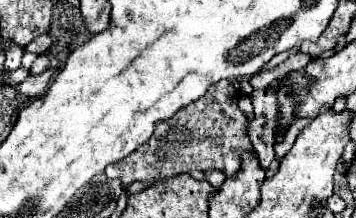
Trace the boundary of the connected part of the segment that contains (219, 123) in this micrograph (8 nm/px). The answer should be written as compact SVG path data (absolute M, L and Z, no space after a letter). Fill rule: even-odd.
M230 81L212 85L206 91L204 99L182 107L172 119L168 119L168 123L158 123L152 139L144 147L138 147L132 155L128 155L128 159L122 159L120 163L108 167L106 175L118 177L124 185L134 181L156 183L178 173L190 173L192 169L220 169L226 173L226 177L236 175L236 171L240 169L240 153L252 149L252 143L246 135L248 119L238 109L236 101L238 91Z

